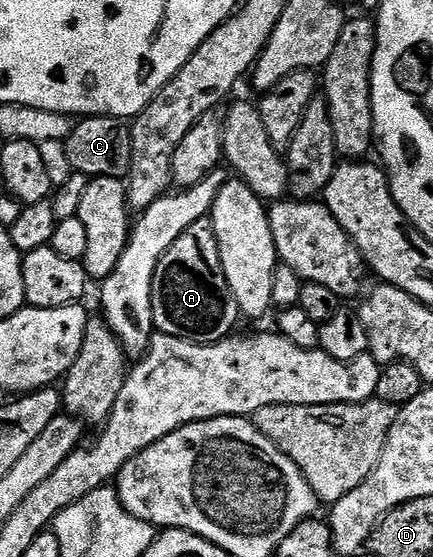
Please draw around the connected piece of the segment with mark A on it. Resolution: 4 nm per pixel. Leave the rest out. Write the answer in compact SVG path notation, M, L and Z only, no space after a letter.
M200 218L159 260L153 277L153 325L160 333L188 342L220 342L234 333L239 311L225 279L219 244L209 218Z

